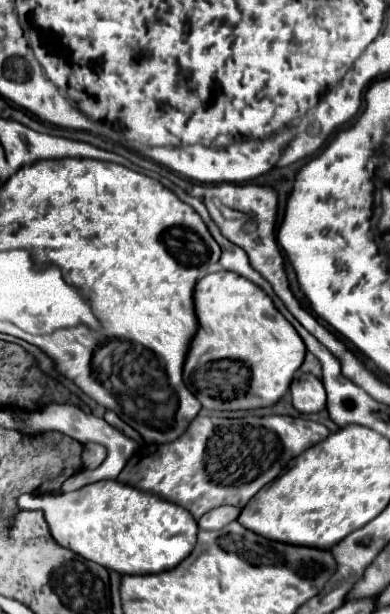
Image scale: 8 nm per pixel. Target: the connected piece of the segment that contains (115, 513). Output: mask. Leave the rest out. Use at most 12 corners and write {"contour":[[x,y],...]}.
{"contour":[[118,480],[22,494],[60,546],[120,574],[178,566],[188,510]]}

